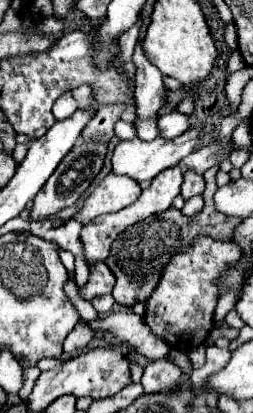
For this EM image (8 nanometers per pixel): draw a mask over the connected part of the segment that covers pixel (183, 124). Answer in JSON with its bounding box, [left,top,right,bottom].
[157,110,189,138]

